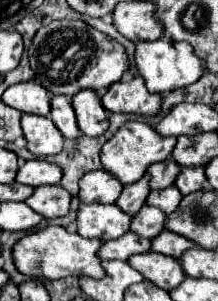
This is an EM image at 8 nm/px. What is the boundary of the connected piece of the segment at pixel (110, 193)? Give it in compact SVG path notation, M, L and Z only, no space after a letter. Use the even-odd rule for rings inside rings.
M104 169L86 173L80 179L80 203L114 203L122 191L122 183L114 179L110 173Z

